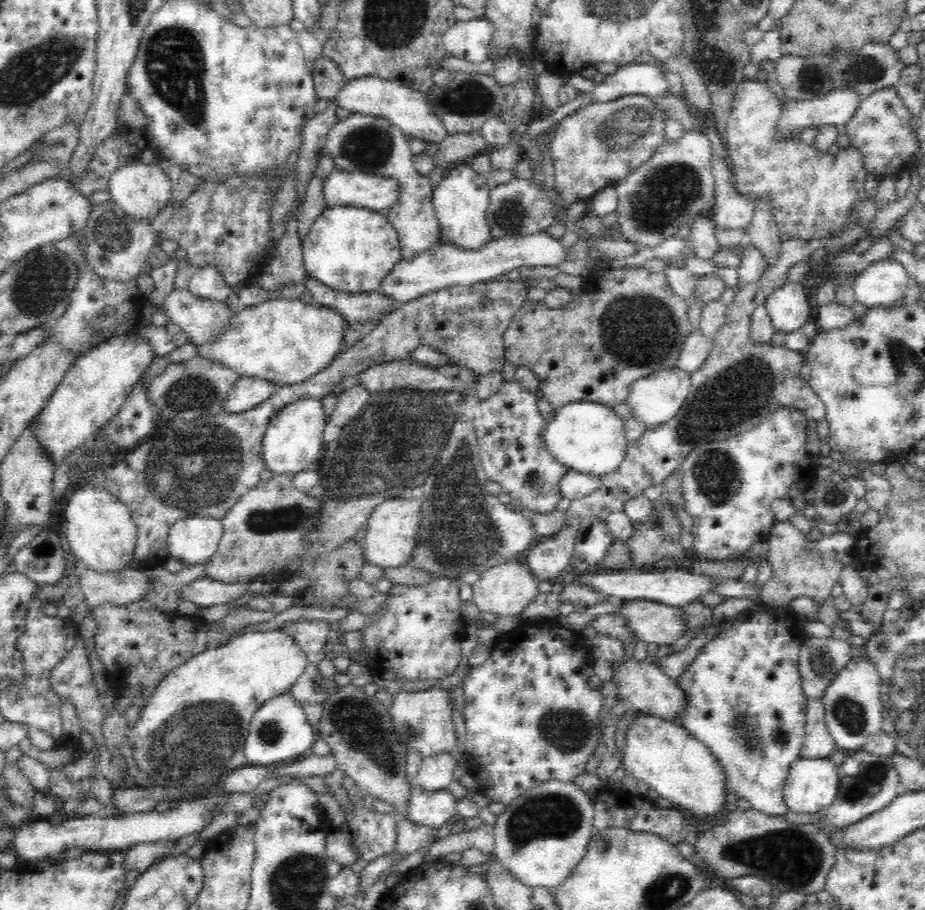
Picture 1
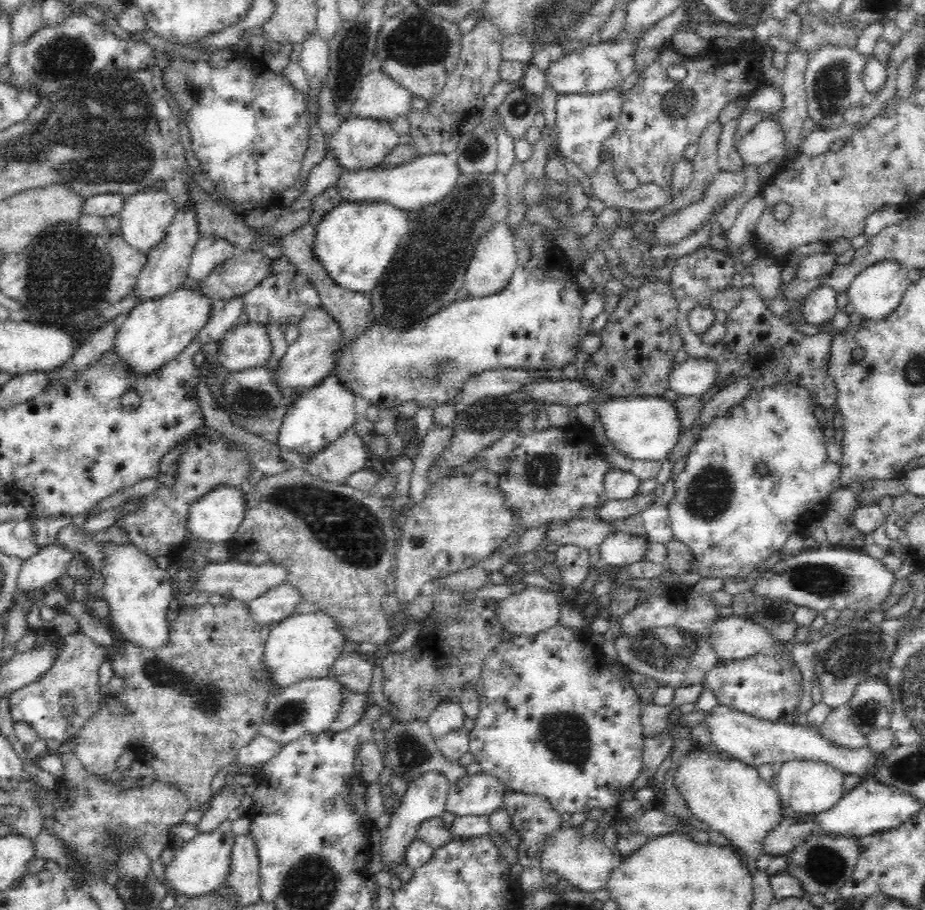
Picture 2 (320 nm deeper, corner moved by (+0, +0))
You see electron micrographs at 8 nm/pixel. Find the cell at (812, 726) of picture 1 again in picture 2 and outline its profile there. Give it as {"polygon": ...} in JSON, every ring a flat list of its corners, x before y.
{"polygon":[[845,705,832,708,820,726,814,726,818,739,834,749,856,750,866,744,866,737,856,732,852,721,848,720]]}

